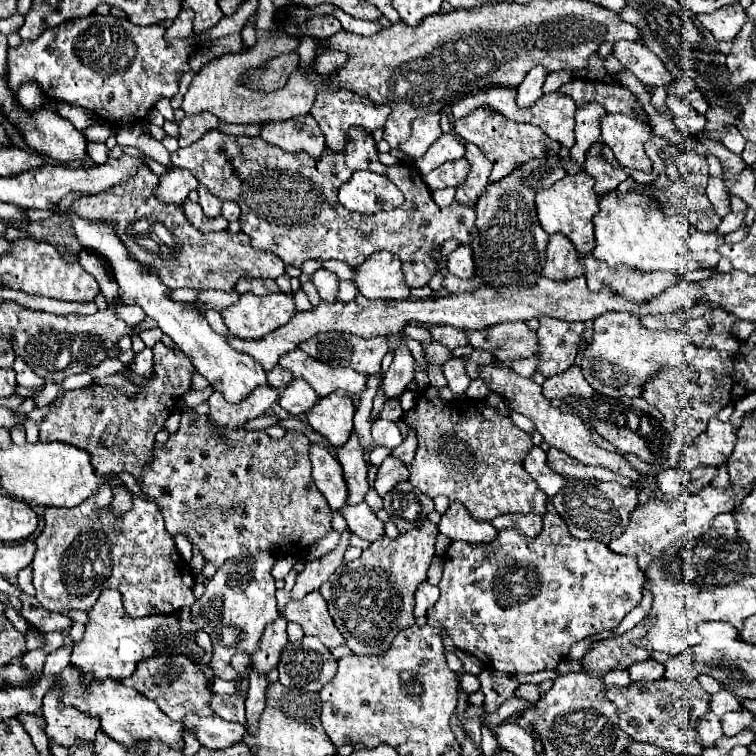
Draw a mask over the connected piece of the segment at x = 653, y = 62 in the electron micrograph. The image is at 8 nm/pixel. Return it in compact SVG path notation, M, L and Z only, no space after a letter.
M618 40L614 44L614 56L624 68L636 74L636 78L650 88L664 86L668 84L668 80L674 80L674 76L668 76L670 72L666 70L662 60L640 42Z

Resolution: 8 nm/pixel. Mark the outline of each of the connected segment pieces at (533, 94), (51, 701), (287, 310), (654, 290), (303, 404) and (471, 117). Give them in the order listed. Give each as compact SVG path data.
M536 66L528 72L524 82L516 88L518 90L516 102L518 102L520 108L532 106L542 96L542 84L544 84L546 76L548 76L548 72L544 72L544 68L540 68L540 66Z
M52 688L44 696L42 714L48 722L48 738L64 748L70 748L76 742L92 742L100 728L100 720L96 716L88 716L76 708L62 708L58 688Z
M248 292L240 296L238 304L224 308L220 314L230 336L260 340L284 326L296 314L296 306L290 294L270 294L262 298Z
M590 254L582 256L580 262L584 264L584 276L588 278L590 290L612 288L628 300L648 300L680 280L680 276L670 272L640 272L628 266L608 268L608 264Z
M294 380L280 396L278 404L280 408L284 408L290 416L298 416L304 414L312 408L312 404L316 404L320 396L316 396L316 392L312 392L312 388L304 382L304 380Z
M476 108L476 112L470 112L468 116L454 120L454 132L468 142L474 142L484 156L494 164L490 180L498 182L510 172L518 168L518 164L524 164L534 158L546 158L546 156L558 156L560 144L552 138L548 138L540 128L532 124L518 124L508 120L506 116L500 116L500 112L492 112L492 108Z

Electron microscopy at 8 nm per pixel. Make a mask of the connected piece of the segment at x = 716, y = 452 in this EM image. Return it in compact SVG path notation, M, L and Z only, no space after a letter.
M712 418L706 432L700 434L692 444L682 450L680 468L692 470L696 466L726 464L736 444L736 426L732 422L722 422Z

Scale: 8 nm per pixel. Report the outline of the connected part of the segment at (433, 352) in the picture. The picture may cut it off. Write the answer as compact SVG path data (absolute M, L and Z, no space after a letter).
M432 342L428 346L424 346L424 352L426 352L426 358L428 358L428 364L444 364L450 356L450 350L438 342Z

